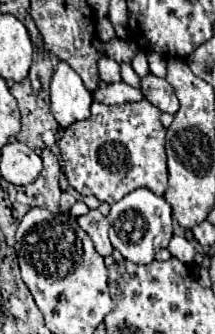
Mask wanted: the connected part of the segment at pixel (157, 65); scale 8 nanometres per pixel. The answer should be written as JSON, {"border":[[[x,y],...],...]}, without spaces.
{"border":[[[150,53],[150,55],[148,55],[148,63],[150,63],[152,75],[156,75],[156,77],[166,77],[166,61],[164,61],[162,55]]]}

